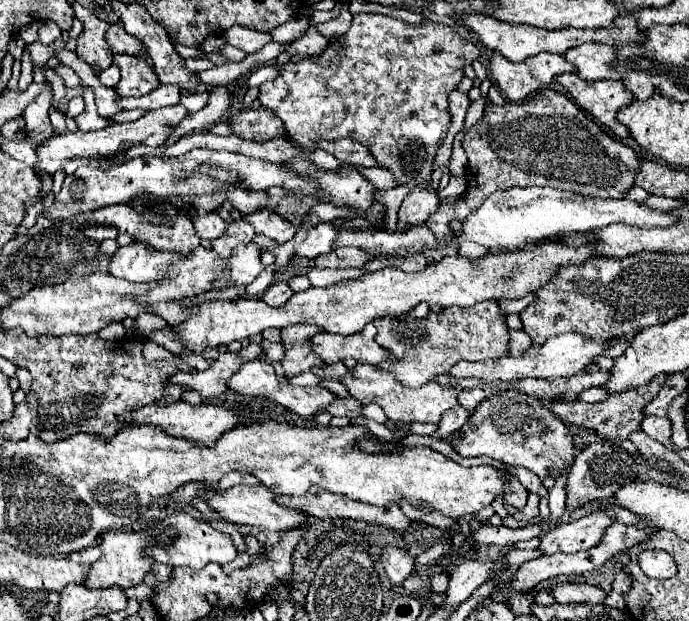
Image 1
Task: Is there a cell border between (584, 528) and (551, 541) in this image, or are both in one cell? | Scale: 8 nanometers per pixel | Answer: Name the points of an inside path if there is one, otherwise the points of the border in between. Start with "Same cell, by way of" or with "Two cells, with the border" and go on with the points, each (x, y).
Same cell, by way of (566, 533)

